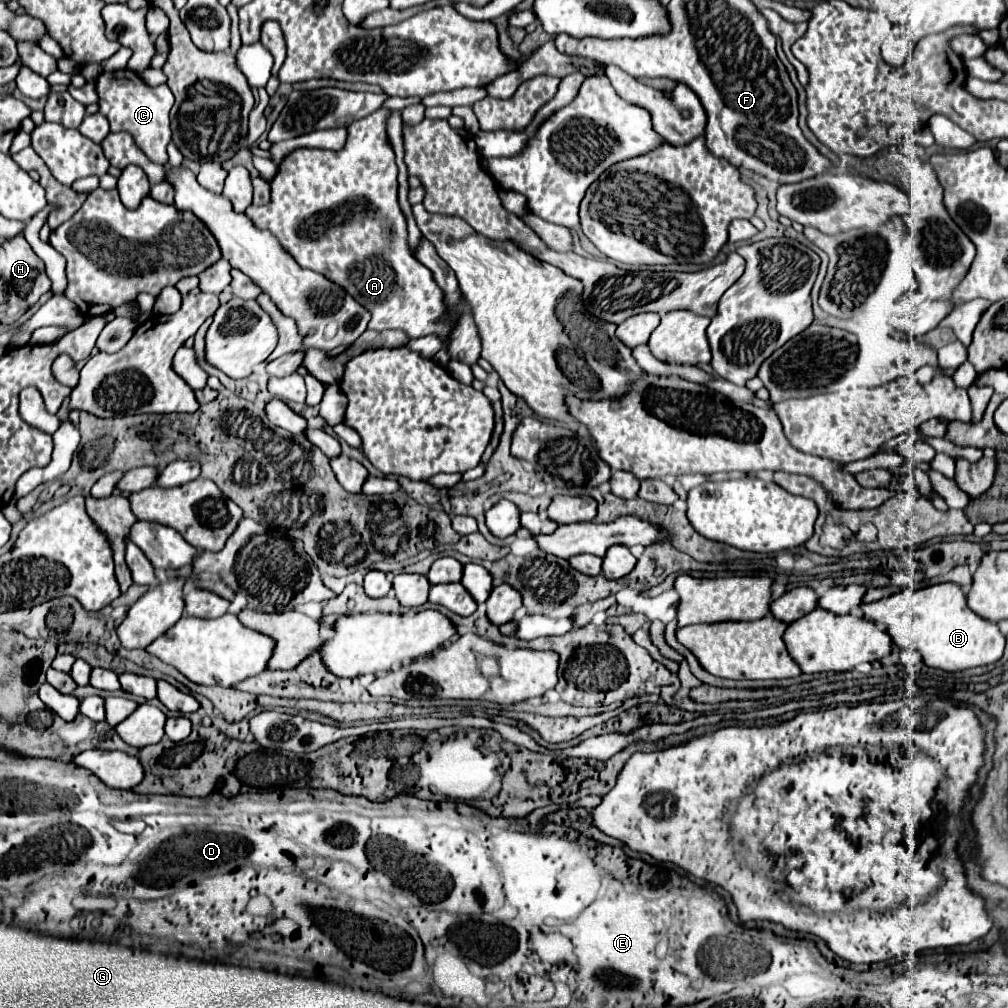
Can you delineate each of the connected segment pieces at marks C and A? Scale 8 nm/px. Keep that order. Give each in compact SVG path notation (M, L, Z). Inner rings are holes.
M120 69L112 73L100 73L96 79L96 91L98 91L98 105L100 113L108 117L112 133L116 131L126 131L132 135L134 143L142 149L142 153L158 165L168 165L168 155L166 147L170 143L170 119L168 113L174 105L174 95L168 85L158 85L150 87L146 85L134 71L130 69Z
M378 109L368 117L354 121L348 127L348 139L340 151L316 147L294 149L278 165L278 173L270 183L270 203L262 207L250 205L244 213L258 229L270 231L298 265L326 275L366 307L372 315L368 329L400 329L412 339L436 335L448 345L458 315L446 303L444 291L438 287L432 271L412 255L408 245L406 219L398 205L398 167L386 133L390 115L392 109Z

